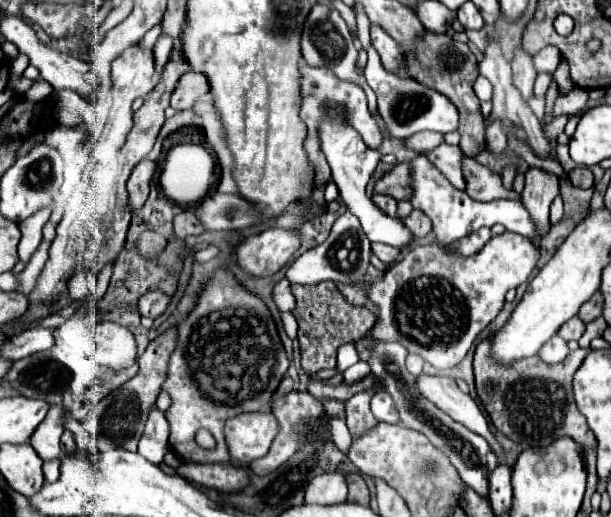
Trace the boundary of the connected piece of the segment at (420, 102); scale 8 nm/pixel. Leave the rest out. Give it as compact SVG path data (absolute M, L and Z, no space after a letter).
M374 45L368 47L368 63L364 69L368 85L374 89L378 97L378 113L384 119L386 131L390 137L396 139L406 139L418 131L436 131L436 133L448 133L456 131L458 127L458 111L450 103L450 99L442 97L442 93L424 87L422 83L414 79L402 79L390 71L386 71L380 63L380 55L374 49Z

